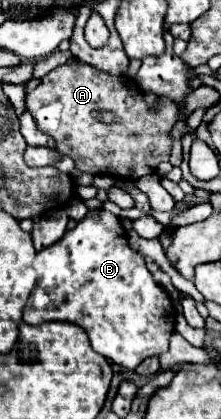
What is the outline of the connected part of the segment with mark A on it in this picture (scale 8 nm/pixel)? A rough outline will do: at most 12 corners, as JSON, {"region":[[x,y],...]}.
{"region":[[76,58],[26,110],[78,170],[130,180],[170,160],[176,106]]}

